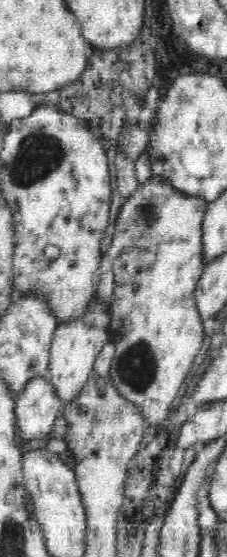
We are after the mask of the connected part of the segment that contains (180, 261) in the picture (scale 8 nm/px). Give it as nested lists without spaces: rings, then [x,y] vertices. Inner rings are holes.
[[[152,175],[144,185],[138,185],[122,205],[115,221],[112,244],[101,262],[103,270],[112,270],[115,277],[114,295],[108,301],[109,337],[115,345],[109,378],[124,399],[138,406],[147,425],[160,425],[166,415],[170,415],[172,403],[204,339],[203,321],[195,302],[195,285],[206,265],[202,222],[207,205],[201,197],[184,195],[167,181]]]

